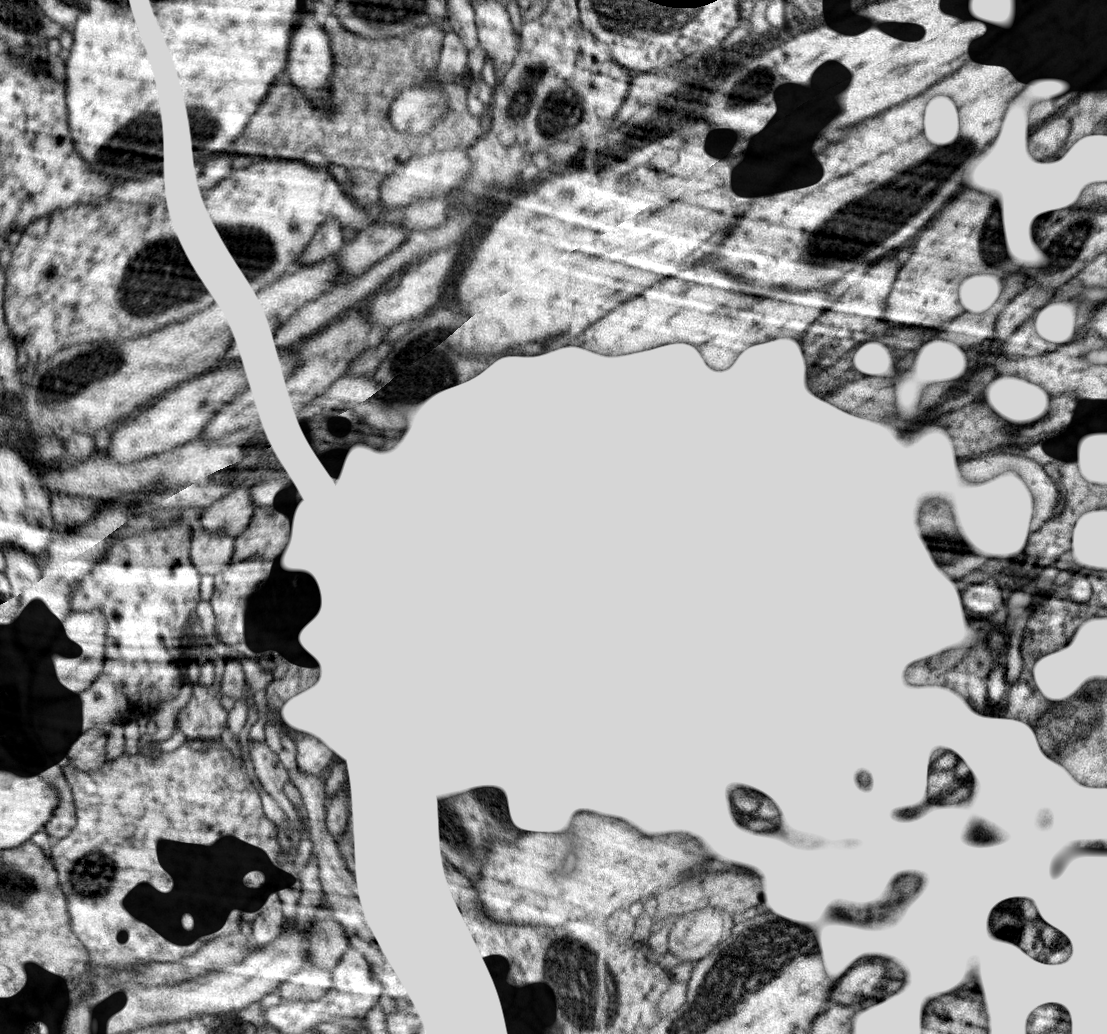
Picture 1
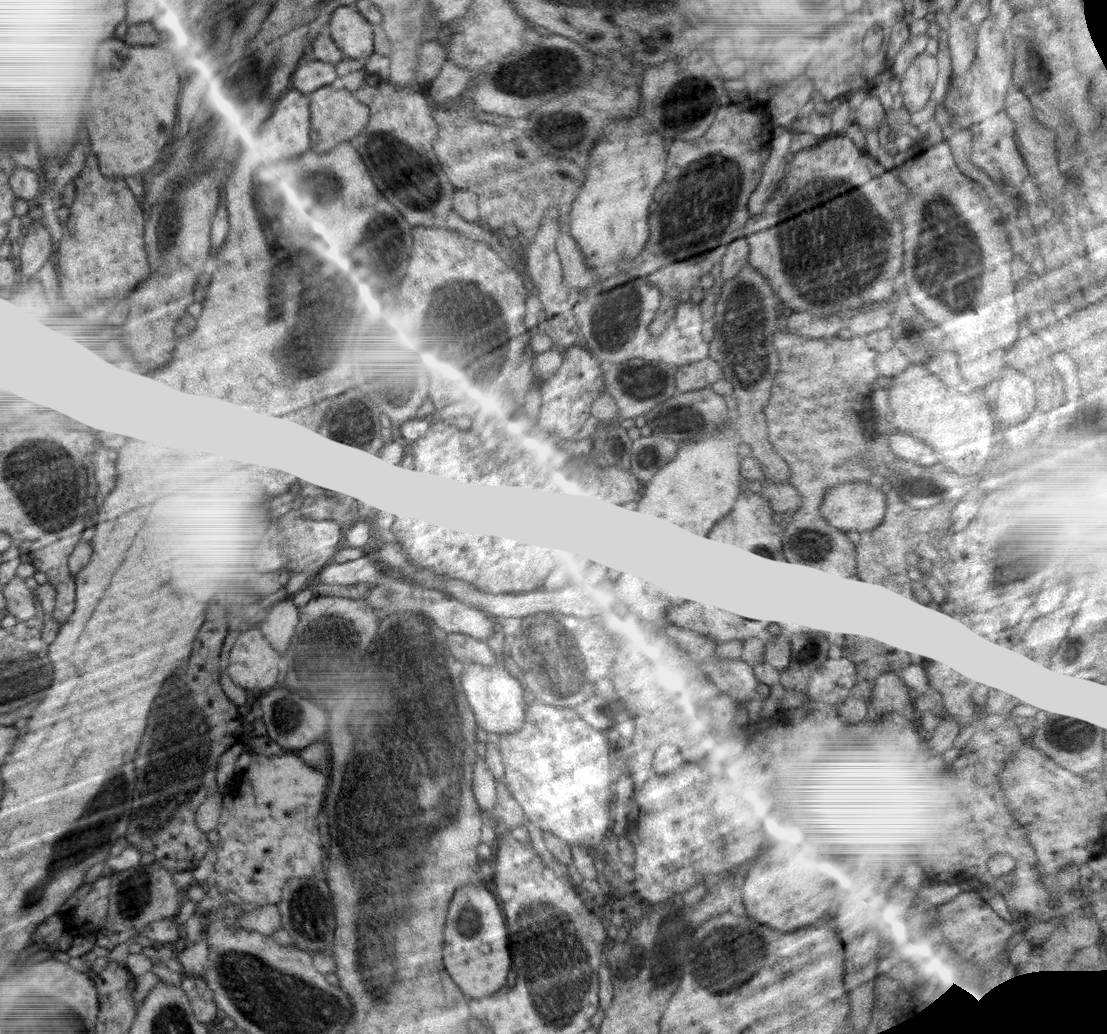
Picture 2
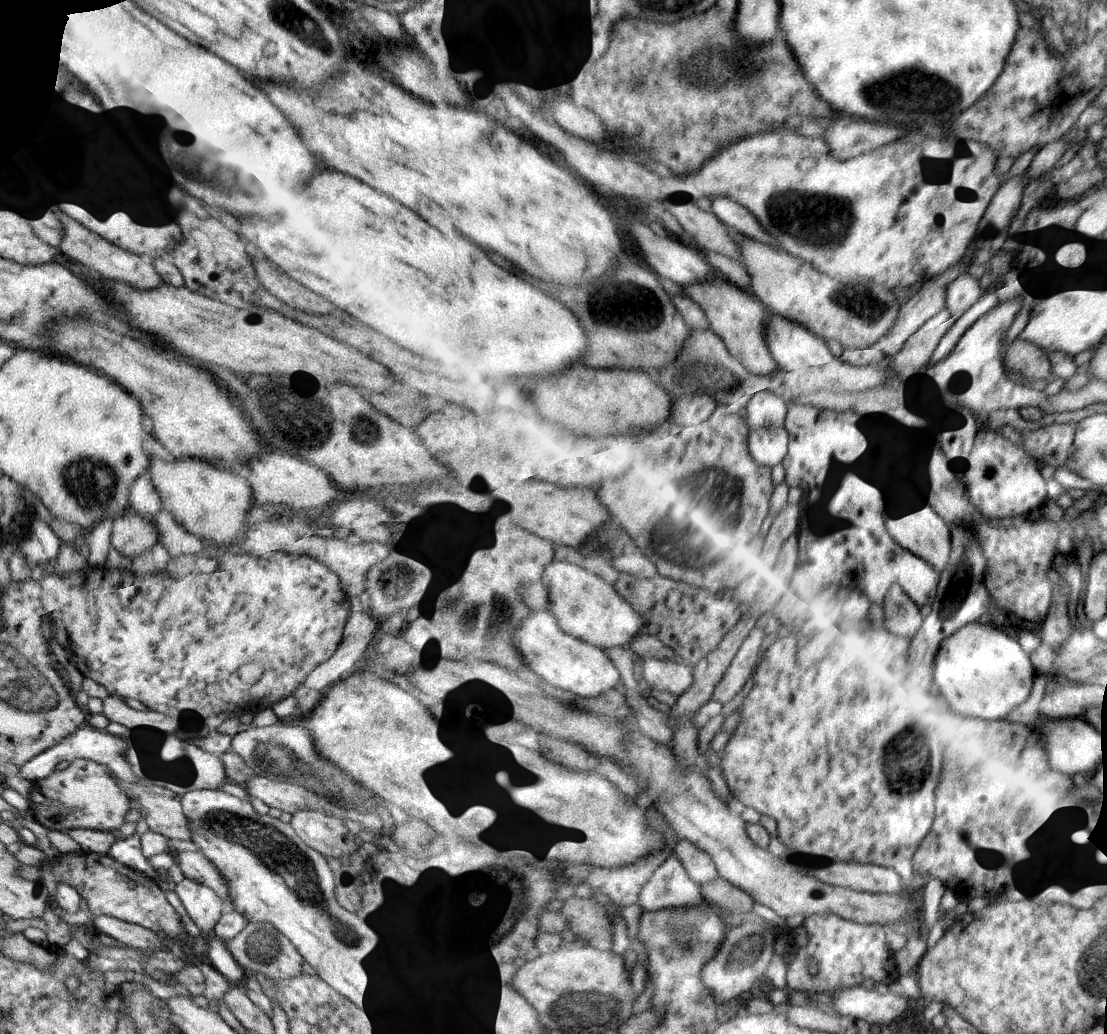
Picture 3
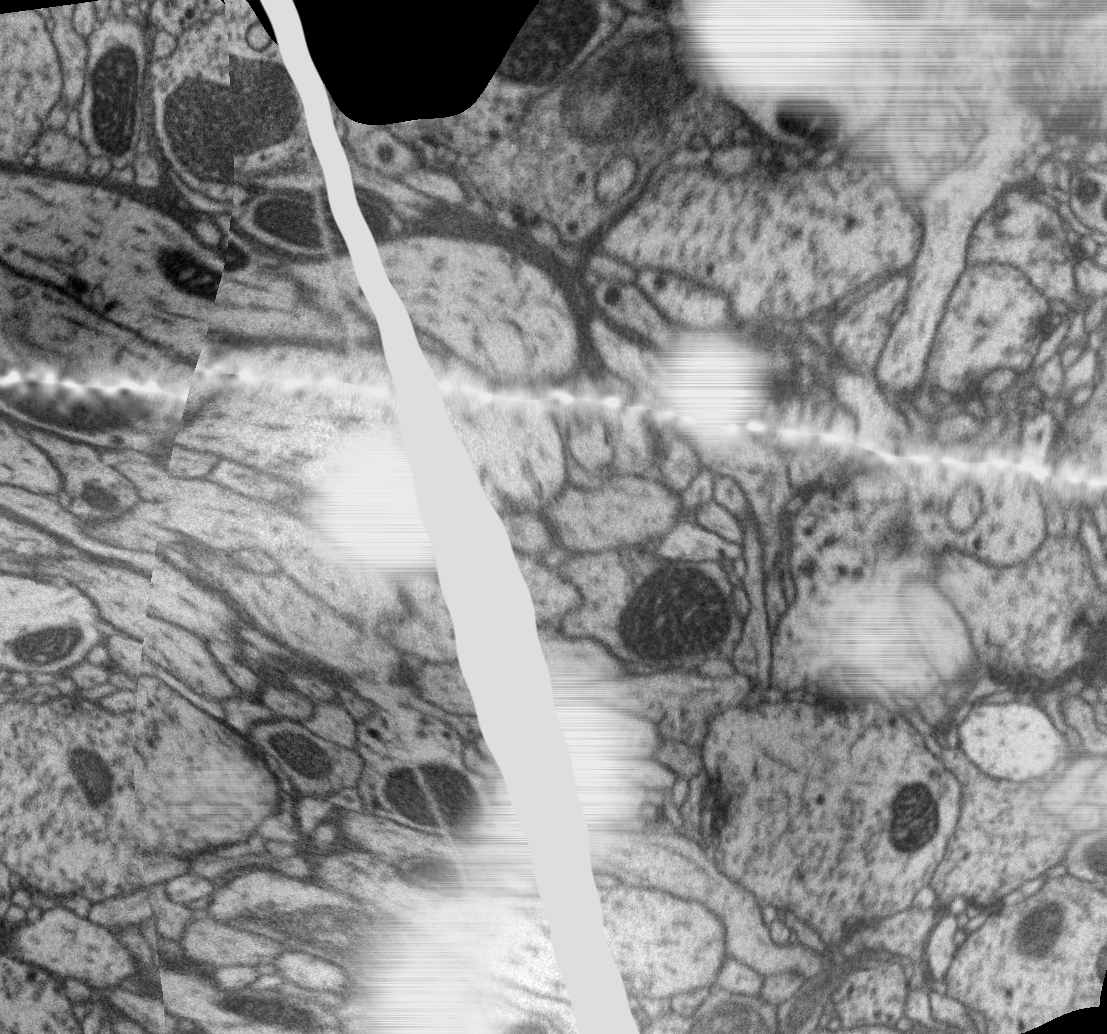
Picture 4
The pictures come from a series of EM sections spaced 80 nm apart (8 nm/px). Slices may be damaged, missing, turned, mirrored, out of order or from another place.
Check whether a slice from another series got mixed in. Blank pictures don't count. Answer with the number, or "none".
2

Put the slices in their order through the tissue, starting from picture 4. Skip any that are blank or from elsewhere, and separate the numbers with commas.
4, 3, 1

